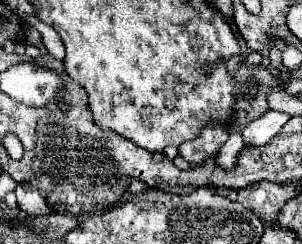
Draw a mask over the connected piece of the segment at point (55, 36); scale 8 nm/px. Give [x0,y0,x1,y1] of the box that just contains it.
[27,17,65,61]

